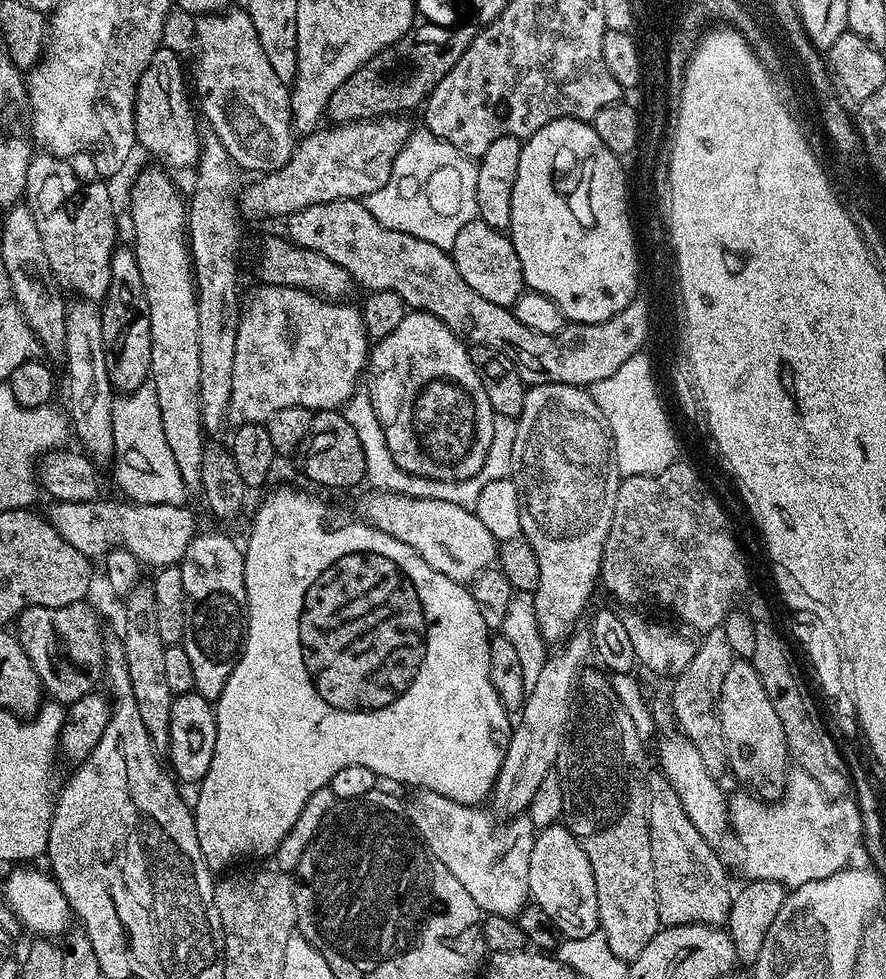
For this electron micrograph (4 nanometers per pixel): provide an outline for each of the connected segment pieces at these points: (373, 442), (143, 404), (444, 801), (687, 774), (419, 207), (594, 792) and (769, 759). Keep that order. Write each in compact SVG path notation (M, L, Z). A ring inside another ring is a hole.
M357 394L344 405L343 414L358 430L358 438L362 442L363 453L366 454L366 480L373 489L382 492L402 492L405 496L418 498L434 498L454 502L463 508L475 509L478 494L482 494L489 482L507 480L512 475L512 455L514 454L514 438L516 437L516 420L510 416L497 416L494 422L494 442L490 442L490 450L478 474L469 480L431 480L426 476L414 476L402 471L394 462L390 454L390 446L386 446L386 434L383 426L378 422L378 414L374 410L371 399L367 395Z
M145 386L131 394L124 394L119 397L112 405L112 425L114 426L114 455L110 461L112 472L116 475L116 484L125 492L127 499L134 504L184 504L184 492L186 493L186 485L182 474L178 470L178 462L174 460L174 454L170 450L170 446L166 444L166 438L162 432L162 414L158 410L158 398L151 387Z
M416 790L413 793L406 800L408 822L428 847L433 861L445 873L448 871L470 898L474 898L481 913L519 917L530 900L530 850L534 850L538 831L527 814L511 817L501 823L504 824L501 828L496 828L497 821L491 815L488 817L483 807L459 804L437 792ZM460 820L464 820L464 845L461 848Z
M683 734L675 735L666 737L660 744L661 775L678 794L686 816L697 827L700 835L706 838L708 844L719 845L718 842L722 841L725 836L727 838L730 830L727 795L720 790L717 777L712 776L706 770L694 744Z
M417 127L398 154L386 186L367 196L370 214L374 214L374 218L378 218L382 226L450 250L454 246L454 238L458 238L458 230L477 219L476 165L477 161L473 157L465 156L427 128Z
M578 692L574 700L572 719L568 722L568 731L564 733L564 741L556 755L555 771L560 775L562 782L562 798L564 799L563 823L574 834L578 846L586 854L590 862L590 870L594 874L594 890L598 894L598 918L600 919L599 931L606 934L606 942L610 942L610 950L618 954L625 962L631 962L646 950L646 942L654 938L654 934L659 932L662 925L658 906L656 905L656 887L654 886L654 858L650 854L650 830L648 829L648 793L649 789L644 788L644 746L646 740L639 736L638 730L634 726L634 718L630 716L624 708L624 704L619 700L618 694L613 696L588 696L588 692Z
M733 659L729 670L726 670L719 694L719 720L726 737L729 771L733 771L738 779L756 786L755 793L761 799L769 802L778 800L783 795L790 766L785 730L767 697L757 668L749 659Z

